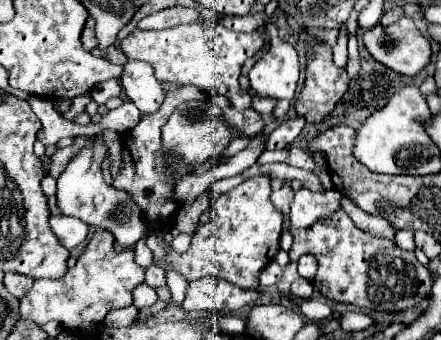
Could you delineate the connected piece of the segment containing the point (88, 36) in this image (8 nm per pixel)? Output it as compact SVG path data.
M88 17L86 19L86 25L84 25L84 31L82 31L82 45L86 51L92 51L96 47L96 37L94 37L94 19Z

